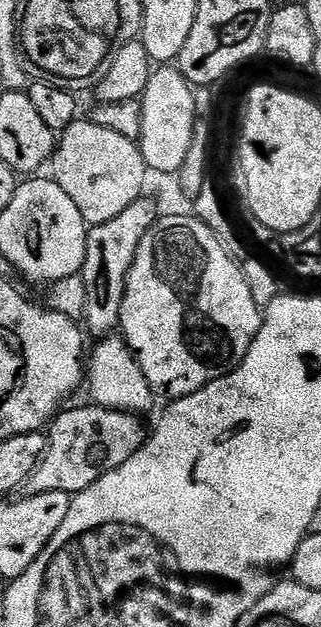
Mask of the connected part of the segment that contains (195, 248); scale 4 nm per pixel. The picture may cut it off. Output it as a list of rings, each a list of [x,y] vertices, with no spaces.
[[[186,214],[186,216],[162,215],[150,226],[147,234],[143,234],[143,242],[139,242],[139,250],[135,254],[135,260],[131,262],[131,270],[127,274],[119,332],[125,343],[133,351],[133,356],[139,362],[139,370],[143,370],[143,378],[147,378],[147,382],[152,386],[158,397],[176,398],[187,394],[195,394],[203,386],[223,378],[233,369],[238,368],[243,362],[247,350],[251,350],[251,342],[255,342],[257,331],[261,328],[262,319],[263,310],[255,302],[255,298],[251,298],[251,286],[245,277],[244,267],[219,242],[219,238],[215,238],[215,234],[208,226],[198,220],[196,216],[192,214]]]

